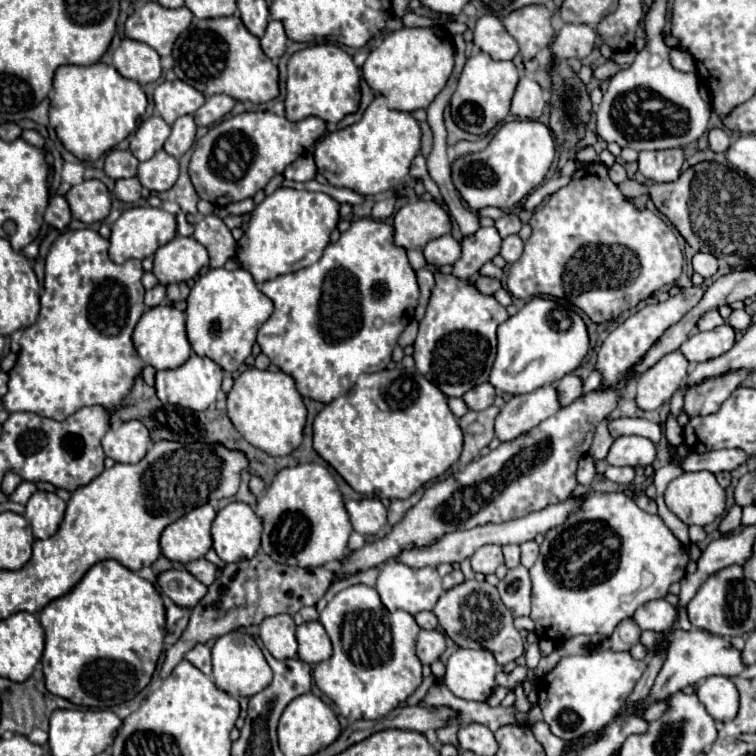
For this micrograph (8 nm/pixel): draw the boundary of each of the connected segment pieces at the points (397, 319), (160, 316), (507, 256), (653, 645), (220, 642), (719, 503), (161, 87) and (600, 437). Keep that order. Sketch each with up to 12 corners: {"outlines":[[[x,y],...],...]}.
{"outlines":[[[352,222],[258,288],[262,352],[324,404],[388,366],[420,296],[394,226]],[[170,304],[148,308],[132,334],[156,370],[192,354],[184,314]],[[518,234],[504,238],[502,258],[512,264],[524,252]],[[692,628],[642,632],[648,656],[666,644],[650,704],[710,676],[748,668],[728,638]],[[228,632],[212,646],[214,684],[254,696],[272,670],[252,636]],[[684,472],[664,502],[684,524],[724,514],[726,494],[712,472]],[[182,80],[154,90],[160,116],[172,124],[194,114],[204,94]],[[606,420],[598,424],[588,454],[604,460],[614,438],[606,428]]]}

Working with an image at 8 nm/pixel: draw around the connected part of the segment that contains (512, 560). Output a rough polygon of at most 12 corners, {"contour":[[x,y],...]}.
{"contour":[[504,546],[506,566],[520,564],[520,546]]}

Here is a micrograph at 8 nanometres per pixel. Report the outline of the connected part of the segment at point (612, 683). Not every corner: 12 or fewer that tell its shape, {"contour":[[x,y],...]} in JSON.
{"contour":[[606,650],[562,658],[538,686],[568,742],[610,724],[646,662]]}

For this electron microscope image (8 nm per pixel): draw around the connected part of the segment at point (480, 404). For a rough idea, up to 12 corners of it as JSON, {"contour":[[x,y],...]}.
{"contour":[[488,382],[468,390],[464,400],[470,410],[494,404],[494,386]]}

